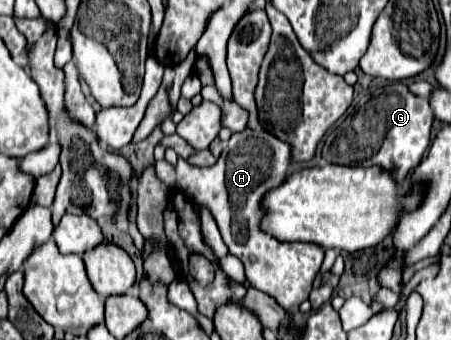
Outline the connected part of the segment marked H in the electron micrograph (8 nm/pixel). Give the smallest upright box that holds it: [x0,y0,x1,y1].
[176,130,324,310]

